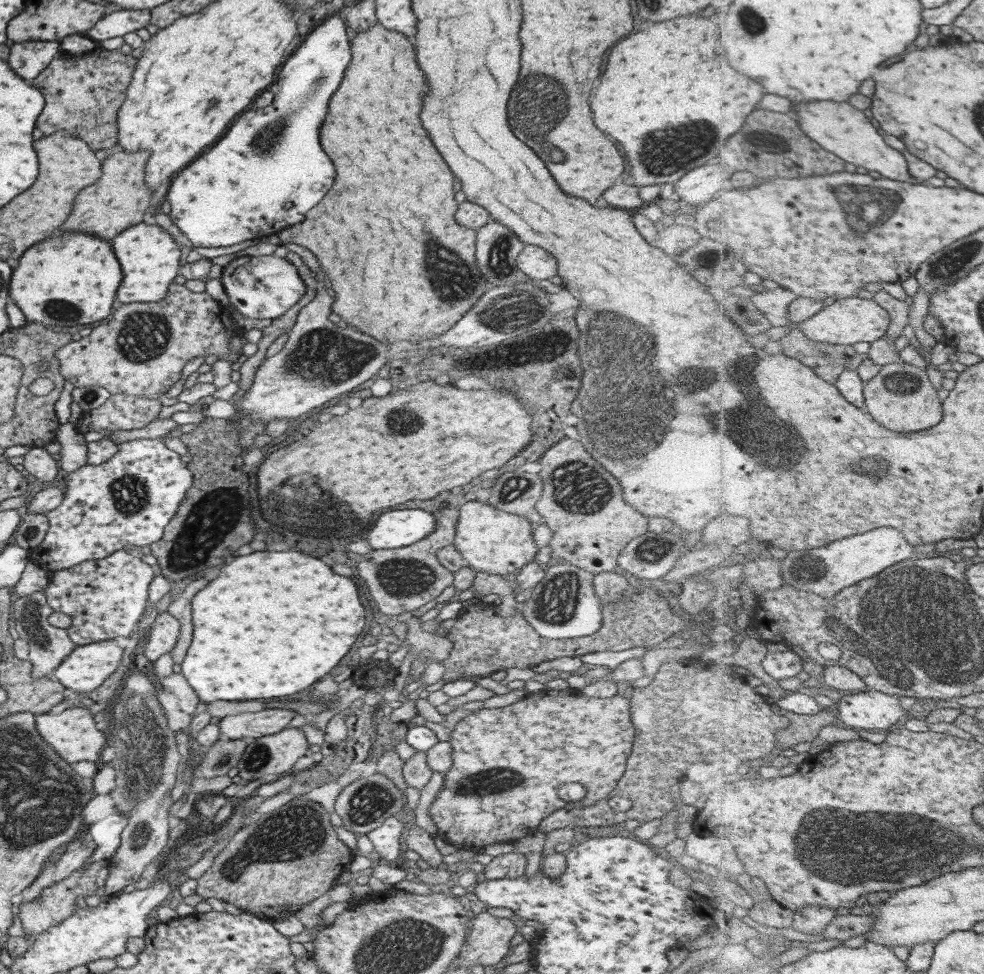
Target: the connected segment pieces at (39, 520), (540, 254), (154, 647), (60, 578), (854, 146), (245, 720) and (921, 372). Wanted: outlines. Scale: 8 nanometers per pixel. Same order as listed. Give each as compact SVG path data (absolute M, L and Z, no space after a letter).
M22 513L18 528L12 534L10 543L18 545L29 554L29 551L41 544L47 527L45 513Z
M525 245L516 257L516 268L534 281L547 280L557 273L557 262L545 249Z
M163 611L152 620L145 649L142 654L147 660L155 661L161 654L169 652L179 636L179 622L173 618L172 614Z
M116 550L105 558L96 561L85 561L68 569L51 572L47 586L44 588L49 608L55 612L62 612L71 618L68 637L76 646L83 646L92 642L114 639L116 636L128 637L140 617L146 610L148 602L148 586L154 577L154 567L143 563L141 559L133 557L127 550Z
M801 102L793 112L800 118L800 127L809 138L818 142L825 150L844 158L846 162L876 171L885 178L919 183L910 173L908 160L902 151L891 148L875 128L877 123L849 102Z
M267 708L261 712L233 714L221 718L217 724L219 737L226 740L252 740L280 732L295 716L295 710Z
M893 363L881 367L879 373L866 382L864 395L871 413L877 422L897 432L916 433L931 429L944 420L944 403L939 392L929 380L925 369L907 363Z

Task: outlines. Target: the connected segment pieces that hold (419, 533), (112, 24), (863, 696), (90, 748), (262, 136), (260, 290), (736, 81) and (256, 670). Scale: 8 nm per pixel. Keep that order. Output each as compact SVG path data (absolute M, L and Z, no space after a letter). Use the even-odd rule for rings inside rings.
M395 509L377 516L365 534L372 549L394 549L417 542L428 535L436 522L431 512L421 509Z
M149 8L145 10L108 11L83 35L92 41L99 42L106 38L123 36L149 24Z
M875 692L837 694L838 711L844 726L854 730L880 731L897 728L899 720L903 720L911 711L901 706L897 695Z
M67 708L59 714L41 714L34 718L35 728L41 740L47 744L61 760L73 765L79 761L98 763L101 750L105 746L105 728L107 722L104 714L91 716L85 708ZM95 716L98 719L95 721Z
M329 16L305 37L305 40L280 66L275 80L275 96L267 108L241 114L235 118L223 140L219 138L213 146L201 150L201 154L179 170L169 186L169 219L173 225L191 241L193 247L219 248L243 242L277 235L283 228L297 225L303 220L307 208L315 206L329 186L333 184L333 166L329 158L319 148L319 124L325 116L325 106L341 82L343 70L349 62L350 42L347 40L345 26L339 16Z
M243 256L231 260L221 270L220 282L230 307L247 318L280 317L304 294L305 285L293 264L277 256Z
M689 14L655 22L651 28L623 38L609 50L601 82L595 88L589 106L595 126L613 136L613 140L623 146L623 154L631 164L630 172L633 176L628 181L636 187L673 182L685 172L711 160L715 154L715 142L727 142L733 134L737 134L743 128L747 116L763 100L763 84L729 68L727 58L725 62L719 62L719 58L715 58L713 46L713 22L709 18Z
M253 552L247 556L237 556L231 564L225 564L219 572L217 578L213 578L205 588L201 588L193 600L191 600L191 616L193 616L193 638L191 644L185 652L181 666L181 674L183 678L189 682L189 686L195 690L195 694L199 696L198 700L259 700L259 698L279 698L279 696L287 696L293 692L299 692L307 686L311 686L313 682L317 682L323 674L327 674L333 666L337 666L337 662L347 654L347 650L351 648L351 644L355 642L357 634L363 630L365 618L363 618L363 606L359 604L357 598L357 588L355 584L345 578L345 576L337 576L331 572L331 568L327 564L323 564L317 558L311 558L303 552Z

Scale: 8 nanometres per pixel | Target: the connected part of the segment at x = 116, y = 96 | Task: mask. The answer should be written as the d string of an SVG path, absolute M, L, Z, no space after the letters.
M97 46L92 51L77 56L68 55L65 52L57 53L37 78L29 80L29 86L41 90L45 98L45 108L37 116L35 128L41 130L43 134L53 134L57 130L64 130L81 139L91 150L116 148L117 146L113 144L117 144L117 109L124 101L126 88L130 83L135 65L136 58L120 53L119 49L110 51Z

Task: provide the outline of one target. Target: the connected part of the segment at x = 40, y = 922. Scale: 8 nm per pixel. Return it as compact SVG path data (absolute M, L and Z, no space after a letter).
M101 859L89 863L89 867L85 871L74 870L68 876L53 883L48 889L43 888L39 894L32 900L23 903L17 911L17 918L21 923L24 934L27 934L33 940L37 935L44 933L45 929L62 921L66 916L72 915L72 912L77 908L75 898L77 896L91 896L91 894L99 894L104 880L108 875L108 866L110 859Z

